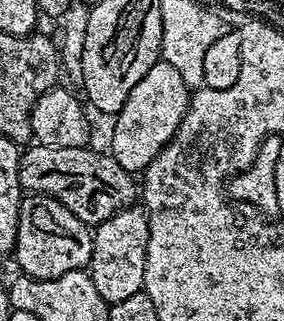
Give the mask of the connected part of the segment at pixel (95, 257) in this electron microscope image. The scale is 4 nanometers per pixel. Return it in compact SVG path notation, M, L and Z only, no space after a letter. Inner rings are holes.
M133 206L114 214L106 222L95 225L92 238L92 263L90 275L98 294L109 305L138 294L144 287L144 267L146 266L146 246L148 245L148 217L140 206Z

